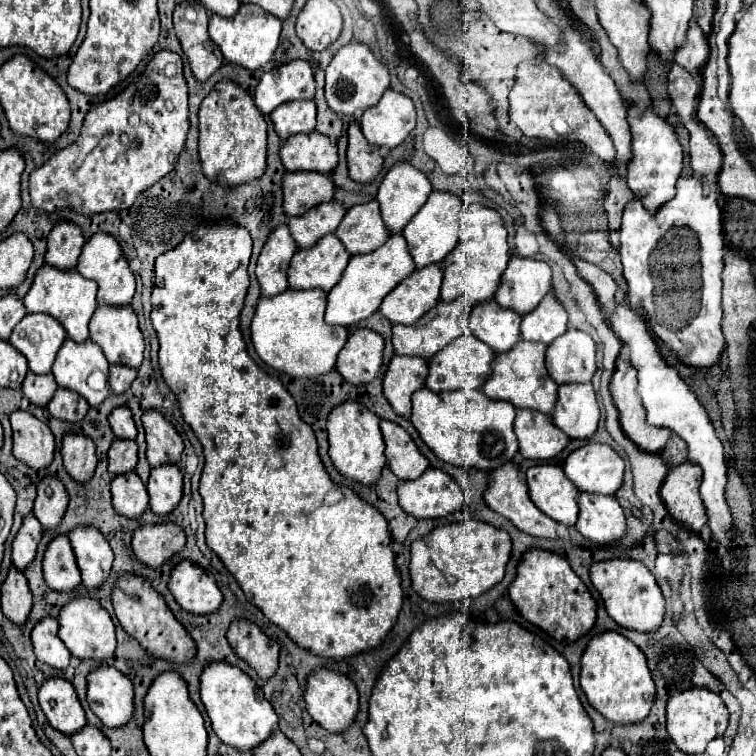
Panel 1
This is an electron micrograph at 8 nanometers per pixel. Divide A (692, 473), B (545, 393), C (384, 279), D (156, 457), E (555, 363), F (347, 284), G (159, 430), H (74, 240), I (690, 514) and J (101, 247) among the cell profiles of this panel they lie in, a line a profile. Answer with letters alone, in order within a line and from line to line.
A I
B
C F
D G
E
H
J

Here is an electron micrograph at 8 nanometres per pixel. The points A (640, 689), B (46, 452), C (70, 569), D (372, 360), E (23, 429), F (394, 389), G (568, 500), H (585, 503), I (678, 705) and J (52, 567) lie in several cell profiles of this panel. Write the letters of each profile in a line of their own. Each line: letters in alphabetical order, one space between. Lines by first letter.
A
B E
C J
D
F
G
H
I

